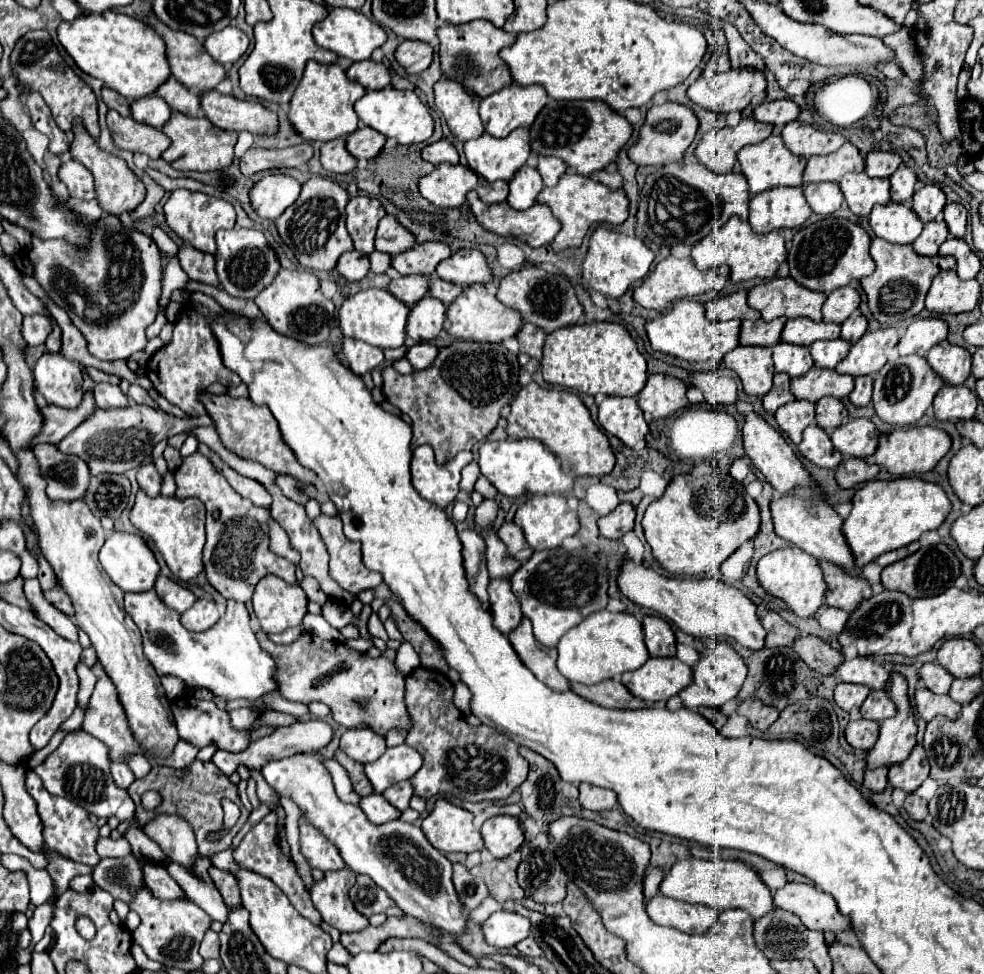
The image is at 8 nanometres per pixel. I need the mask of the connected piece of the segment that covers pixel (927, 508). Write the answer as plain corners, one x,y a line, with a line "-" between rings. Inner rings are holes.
895,478
895,480
871,480
865,482
851,500
851,514
843,522
845,542
857,560
857,566
865,566
885,552
907,546
923,532
937,530
951,510
951,502
939,484
923,482
921,478

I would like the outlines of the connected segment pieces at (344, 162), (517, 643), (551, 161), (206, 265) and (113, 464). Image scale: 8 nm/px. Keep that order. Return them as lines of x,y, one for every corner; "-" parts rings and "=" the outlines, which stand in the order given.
335,138
321,146
321,164
327,172
347,174
357,166
357,160
347,152
345,138
=
527,616
521,618
521,624
515,628
515,632
509,632
509,640
515,652
519,654
521,662
535,674
535,678
539,678
541,682
545,682
549,688
557,692
569,690
569,682
559,674
555,666
557,660
555,648
545,648
535,640
=
539,156
539,166
537,166
541,178
543,178
543,184
545,186
553,186
559,182
559,178
565,174
567,166
559,160
559,158
553,158
553,156
=
185,246
183,250
179,250
179,262
191,280
219,286
215,274
215,258
211,254
203,254
199,250
193,250
191,246
=
131,404
125,408
109,408
109,410
93,410
93,416
87,416
73,432
69,432
69,436
65,436
59,444
57,450
65,452
65,454
75,454
81,456
81,460
85,460
89,464
91,476
99,476
101,472
109,472
109,474
125,474
131,468
141,466
143,462
149,460
151,448
165,438
171,438
179,432
185,432
195,428
195,426
209,426
211,418
199,416
199,418
175,418
171,414
153,410
149,406
139,406
139,404

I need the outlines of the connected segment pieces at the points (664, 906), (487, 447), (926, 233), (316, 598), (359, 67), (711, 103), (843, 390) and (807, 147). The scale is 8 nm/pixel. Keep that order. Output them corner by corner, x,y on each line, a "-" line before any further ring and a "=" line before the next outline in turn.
657,894
647,904
649,918
659,926
669,926
681,930
685,934
701,934
705,932
719,916
717,910
701,906
701,904
687,904
673,898
665,898
=
507,438
503,442
483,442
479,446
479,468
481,474
497,488
499,494
517,498
533,494
563,494
573,486
573,476
561,472
559,460
547,452
539,440
515,440
=
927,222
921,236
913,242
913,250
921,256
937,256
937,250
941,246
941,242
945,242
949,236
945,222
=
305,576
305,578
303,578
303,582
301,582
299,586
305,590
307,598
309,598
309,600
313,600
313,602
317,602
319,606
323,606
323,604
327,602
327,594
319,588
319,582
317,582
317,580
313,580
311,576
=
373,60
353,62
345,74
349,80
359,82
365,90
381,90
391,84
389,70
383,64
377,64
=
741,68
717,74
707,82
699,78
699,82
689,86
687,96
705,110
727,114
733,110
743,110
755,94
765,92
765,86
767,82
761,70
=
813,366
805,376
791,380
791,394
799,400
817,402
823,396
847,398
853,390
853,376
837,374
835,370
821,370
=
789,122
783,126
781,136
785,144
797,156
825,156
839,150
845,144
845,136
839,132
821,132
813,126
805,126
801,122

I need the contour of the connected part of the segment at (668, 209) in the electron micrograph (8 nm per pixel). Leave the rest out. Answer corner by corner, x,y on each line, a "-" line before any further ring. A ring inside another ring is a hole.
699,162
667,164
649,174
639,192
637,234
653,244
693,246
711,230
721,228
731,216
747,220
747,204
749,188
743,174
713,174

